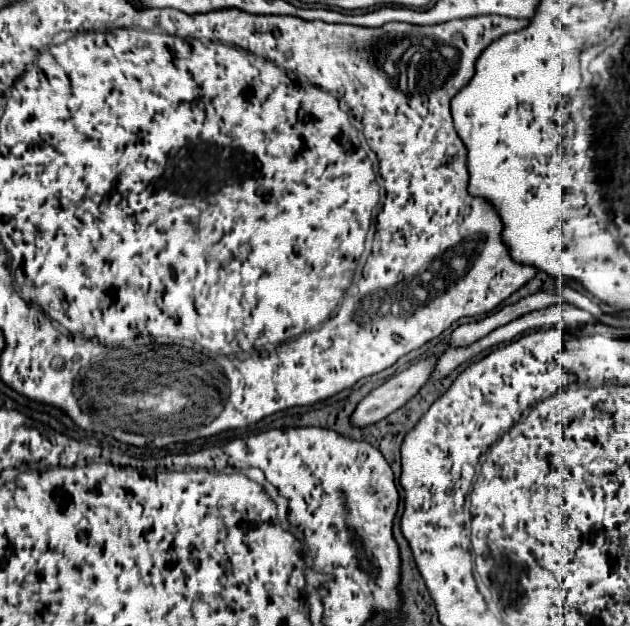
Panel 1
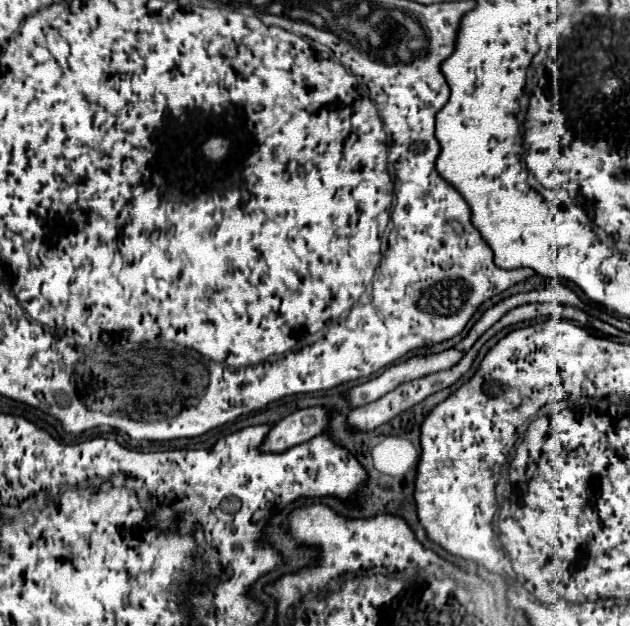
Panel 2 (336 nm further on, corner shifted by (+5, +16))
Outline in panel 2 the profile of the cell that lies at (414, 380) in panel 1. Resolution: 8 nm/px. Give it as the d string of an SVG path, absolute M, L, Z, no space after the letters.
M304 408L274 424L260 444L262 452L280 454L296 444L308 442L310 438L322 434L328 424L326 408Z

